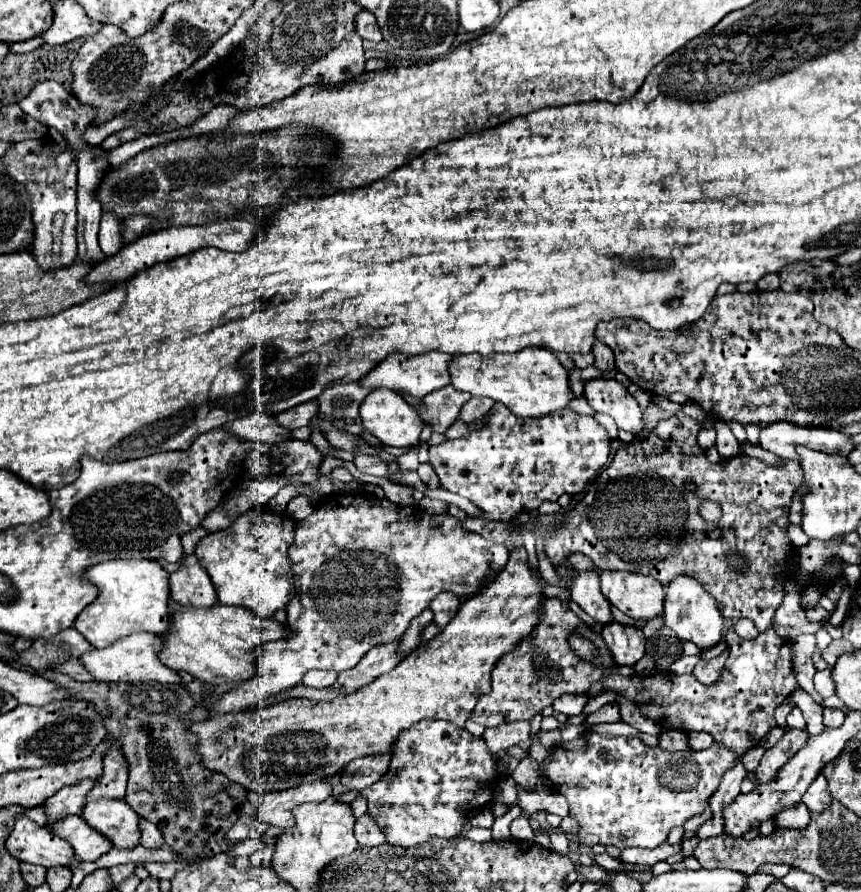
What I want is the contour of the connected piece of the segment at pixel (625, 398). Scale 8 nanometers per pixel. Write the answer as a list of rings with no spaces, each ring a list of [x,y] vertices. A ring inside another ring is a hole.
[[[616,379],[586,381],[584,395],[588,405],[598,413],[610,415],[616,421],[618,429],[624,429],[636,435],[642,433],[644,429],[642,409],[636,403],[636,399],[630,395],[630,391]]]

